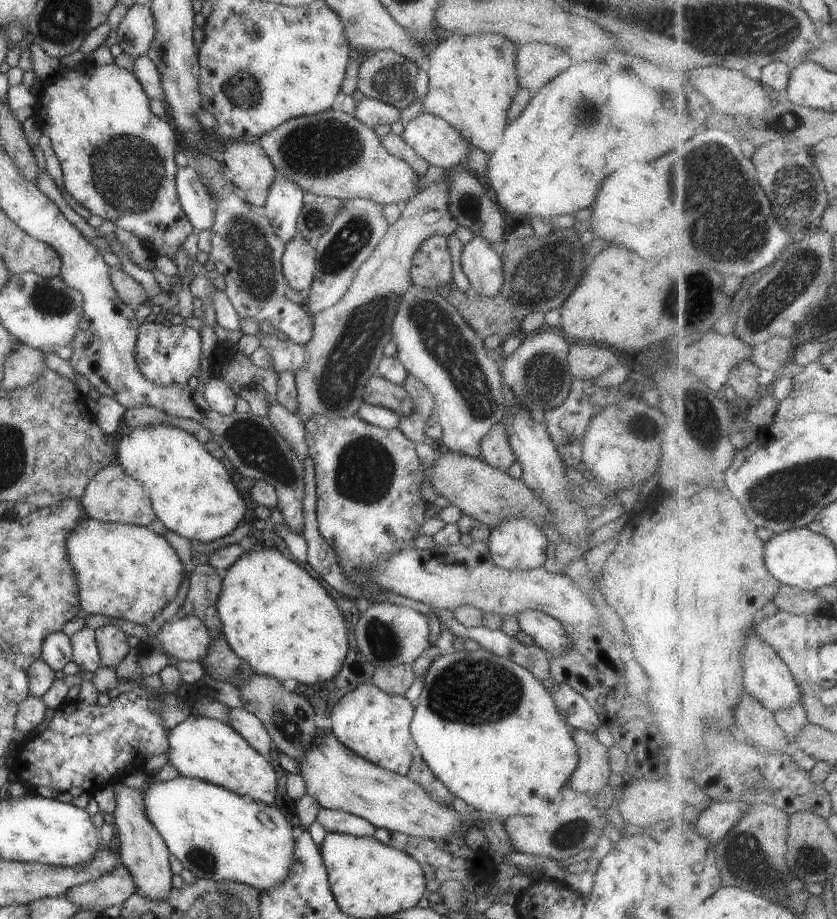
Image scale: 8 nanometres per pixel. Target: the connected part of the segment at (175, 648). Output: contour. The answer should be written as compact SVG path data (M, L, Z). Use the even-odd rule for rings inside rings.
M185 615L159 628L156 638L177 660L201 660L207 654L210 634L196 616Z

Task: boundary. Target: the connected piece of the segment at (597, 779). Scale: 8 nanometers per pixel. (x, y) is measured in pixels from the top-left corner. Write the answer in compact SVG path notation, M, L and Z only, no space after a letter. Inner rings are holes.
M571 730L573 740L578 746L578 763L567 782L574 791L596 796L603 789L610 773L607 748L593 733Z

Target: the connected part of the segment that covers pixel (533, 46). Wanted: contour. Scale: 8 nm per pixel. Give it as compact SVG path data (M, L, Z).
M532 42L517 48L517 84L534 93L571 63L565 49L542 42Z

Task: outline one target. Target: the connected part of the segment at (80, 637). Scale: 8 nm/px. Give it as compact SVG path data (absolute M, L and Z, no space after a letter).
M84 626L73 633L69 640L72 648L71 661L75 662L81 671L92 673L100 666L93 629Z

